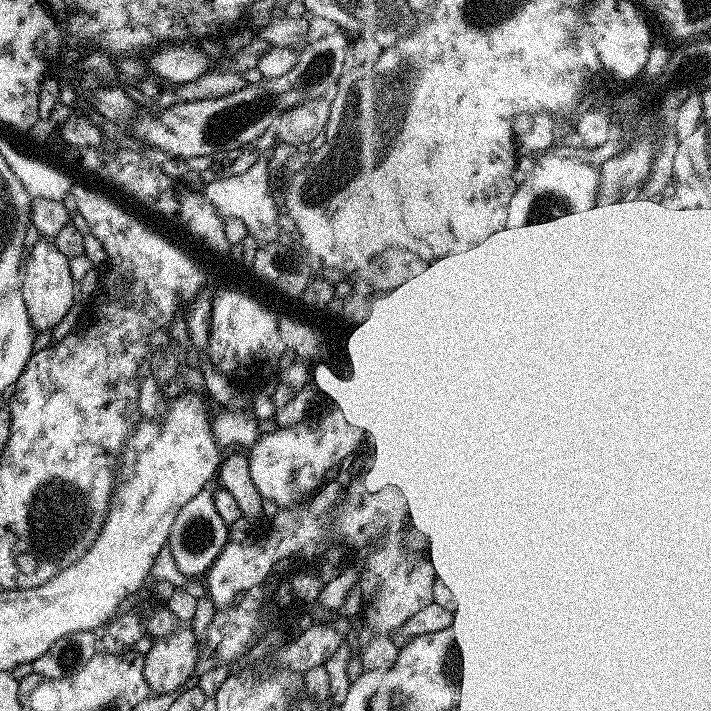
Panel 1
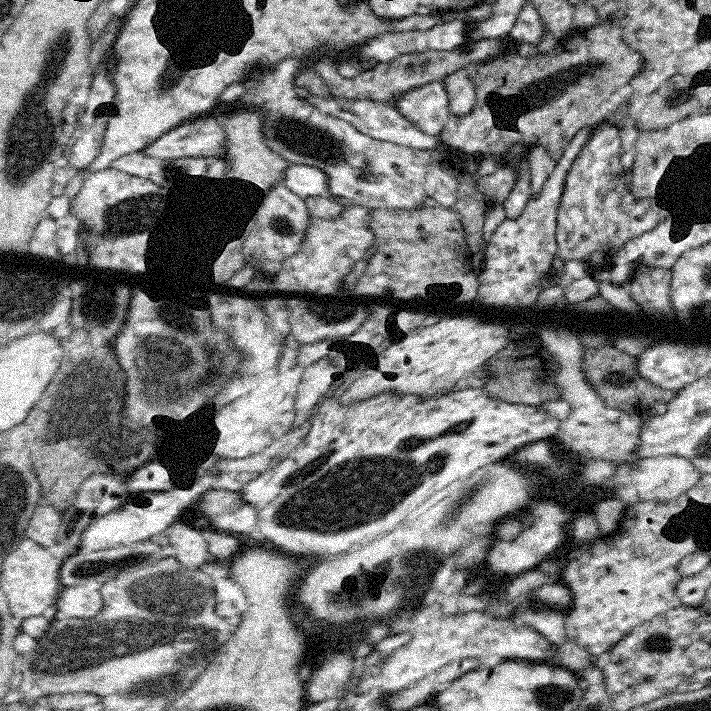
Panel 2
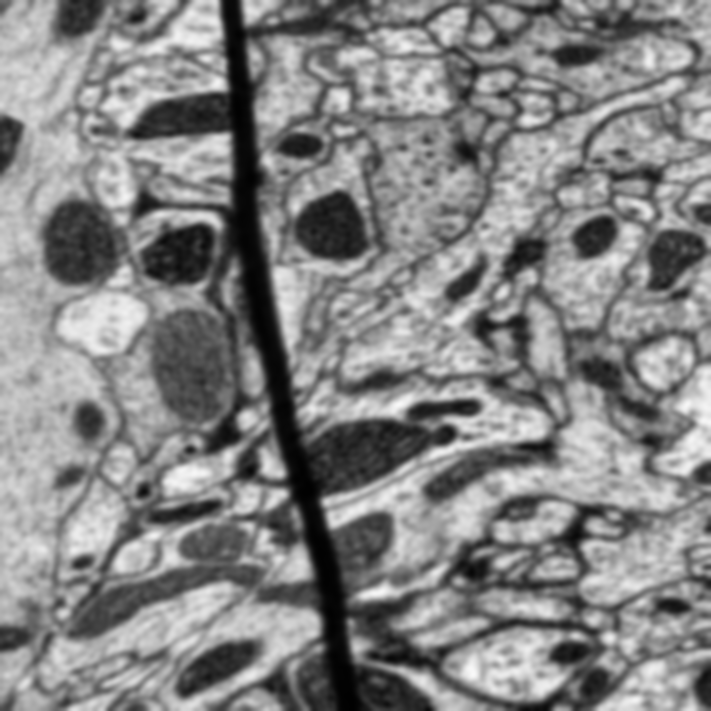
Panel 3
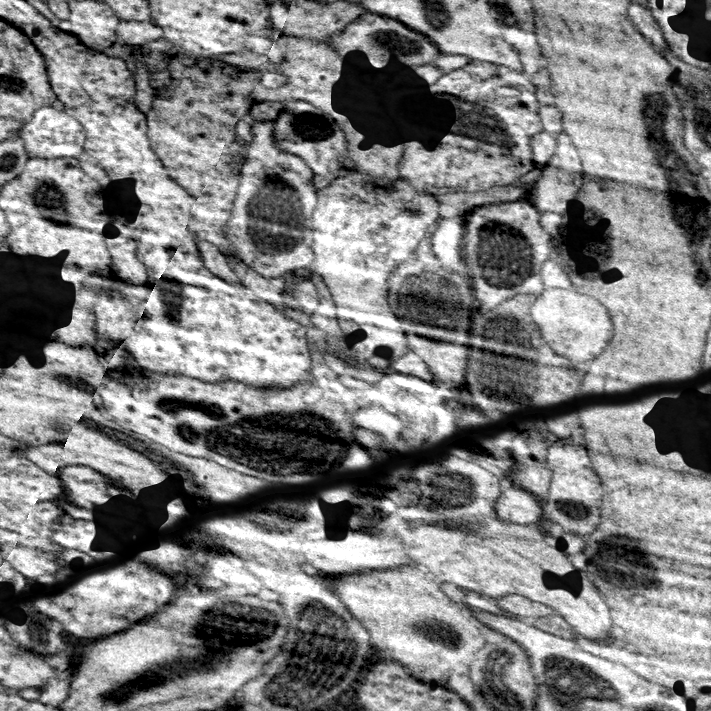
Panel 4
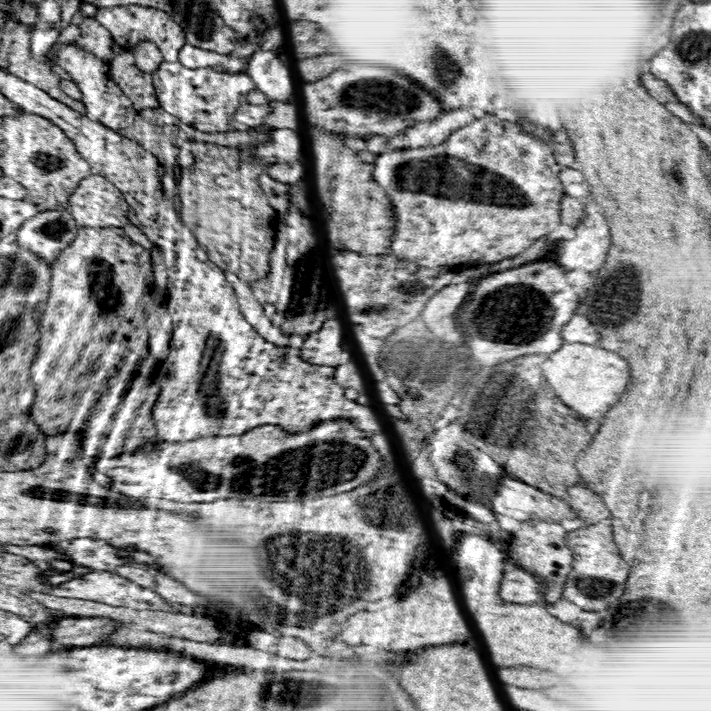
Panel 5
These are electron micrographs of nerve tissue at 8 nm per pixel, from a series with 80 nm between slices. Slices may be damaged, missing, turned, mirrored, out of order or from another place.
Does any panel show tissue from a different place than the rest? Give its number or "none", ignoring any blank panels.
1

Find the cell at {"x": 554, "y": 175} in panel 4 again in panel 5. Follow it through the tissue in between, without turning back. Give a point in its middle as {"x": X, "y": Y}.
{"x": 586, "y": 251}

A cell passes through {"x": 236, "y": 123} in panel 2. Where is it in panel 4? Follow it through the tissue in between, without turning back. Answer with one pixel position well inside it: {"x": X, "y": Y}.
{"x": 312, "y": 75}

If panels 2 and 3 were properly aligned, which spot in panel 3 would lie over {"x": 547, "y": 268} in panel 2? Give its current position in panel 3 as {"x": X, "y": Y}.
{"x": 567, "y": 170}

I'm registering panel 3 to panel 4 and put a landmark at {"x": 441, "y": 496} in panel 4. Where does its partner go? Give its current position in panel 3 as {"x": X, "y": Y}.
{"x": 223, "y": 553}

